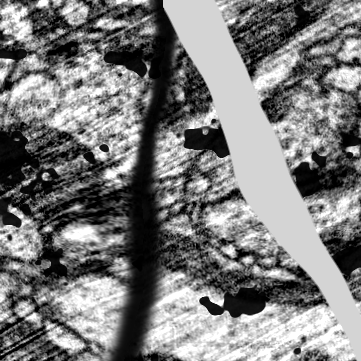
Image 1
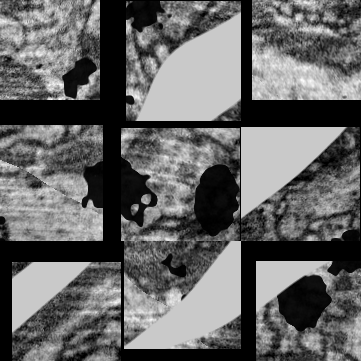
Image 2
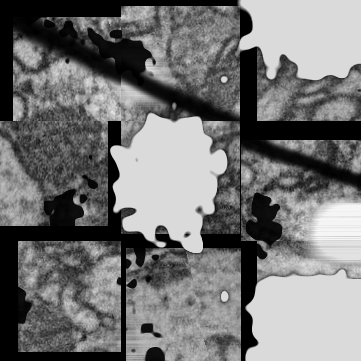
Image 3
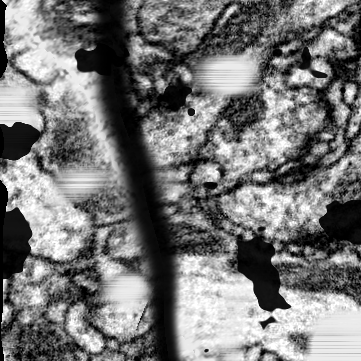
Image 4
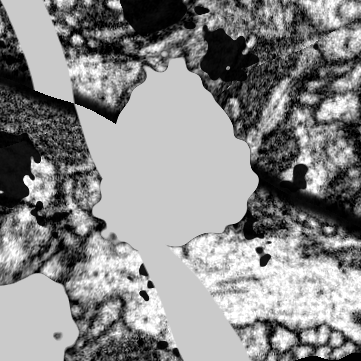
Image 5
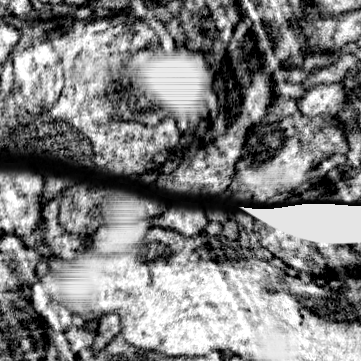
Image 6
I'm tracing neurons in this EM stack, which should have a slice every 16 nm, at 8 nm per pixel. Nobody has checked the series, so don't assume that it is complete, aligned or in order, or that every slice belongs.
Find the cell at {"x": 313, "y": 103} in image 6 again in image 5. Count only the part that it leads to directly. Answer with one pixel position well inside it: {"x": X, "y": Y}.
{"x": 348, "y": 108}

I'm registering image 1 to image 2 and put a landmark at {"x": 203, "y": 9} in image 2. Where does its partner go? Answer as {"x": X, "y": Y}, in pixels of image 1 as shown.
{"x": 233, "y": 19}

